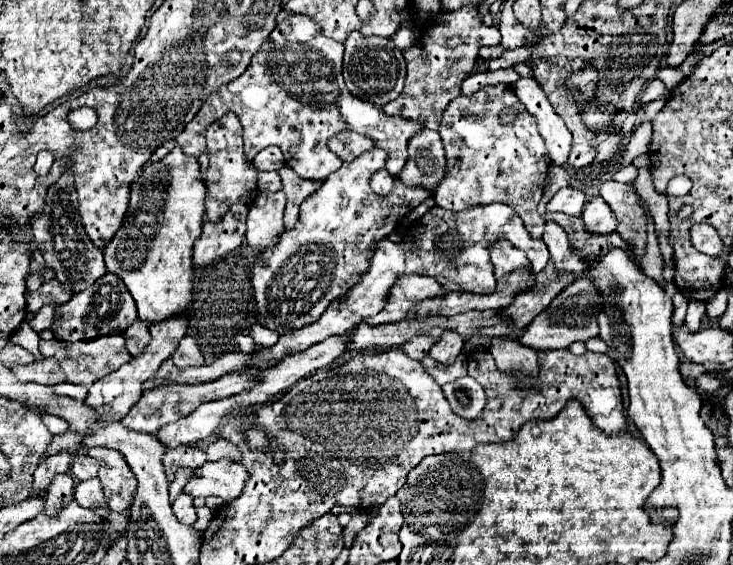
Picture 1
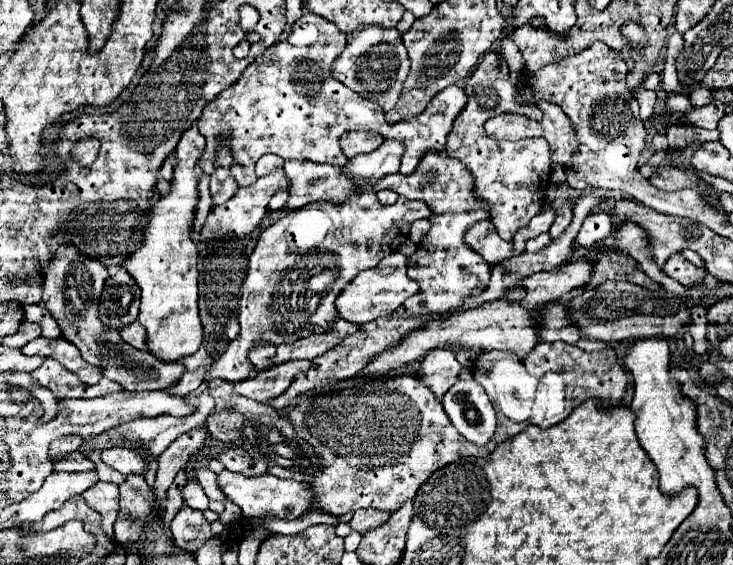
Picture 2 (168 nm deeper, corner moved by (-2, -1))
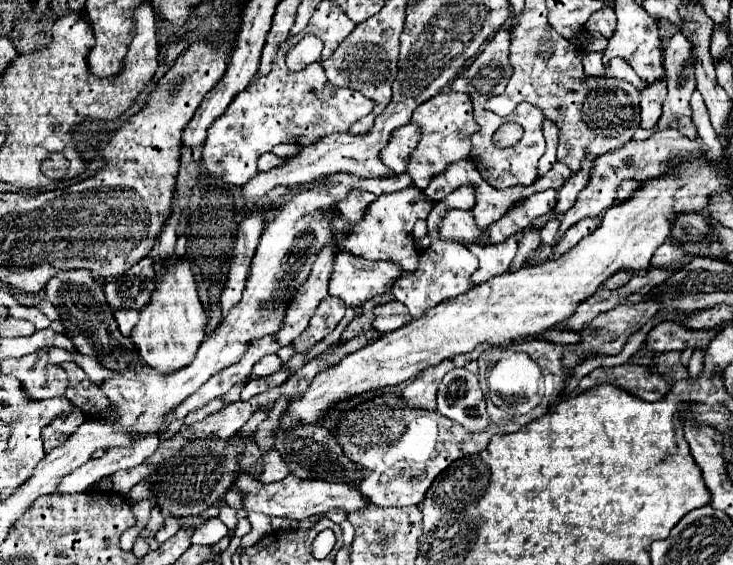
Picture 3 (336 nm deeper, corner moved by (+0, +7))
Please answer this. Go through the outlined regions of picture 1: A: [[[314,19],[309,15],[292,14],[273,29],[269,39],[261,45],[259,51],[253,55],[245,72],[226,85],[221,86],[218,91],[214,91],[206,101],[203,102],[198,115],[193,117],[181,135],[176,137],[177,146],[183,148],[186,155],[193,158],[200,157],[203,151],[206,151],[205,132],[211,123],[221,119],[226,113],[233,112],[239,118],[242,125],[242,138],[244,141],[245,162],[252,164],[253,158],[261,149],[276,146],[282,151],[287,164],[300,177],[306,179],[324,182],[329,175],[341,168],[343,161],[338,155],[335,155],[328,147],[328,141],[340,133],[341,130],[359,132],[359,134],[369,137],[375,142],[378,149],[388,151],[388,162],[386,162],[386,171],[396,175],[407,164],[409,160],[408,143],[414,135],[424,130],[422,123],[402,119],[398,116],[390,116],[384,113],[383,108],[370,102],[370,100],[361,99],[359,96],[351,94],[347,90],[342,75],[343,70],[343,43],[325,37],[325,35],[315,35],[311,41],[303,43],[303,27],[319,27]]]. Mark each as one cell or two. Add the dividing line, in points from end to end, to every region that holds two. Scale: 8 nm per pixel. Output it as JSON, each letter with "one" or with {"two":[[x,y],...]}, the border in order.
{"A":"one"}

